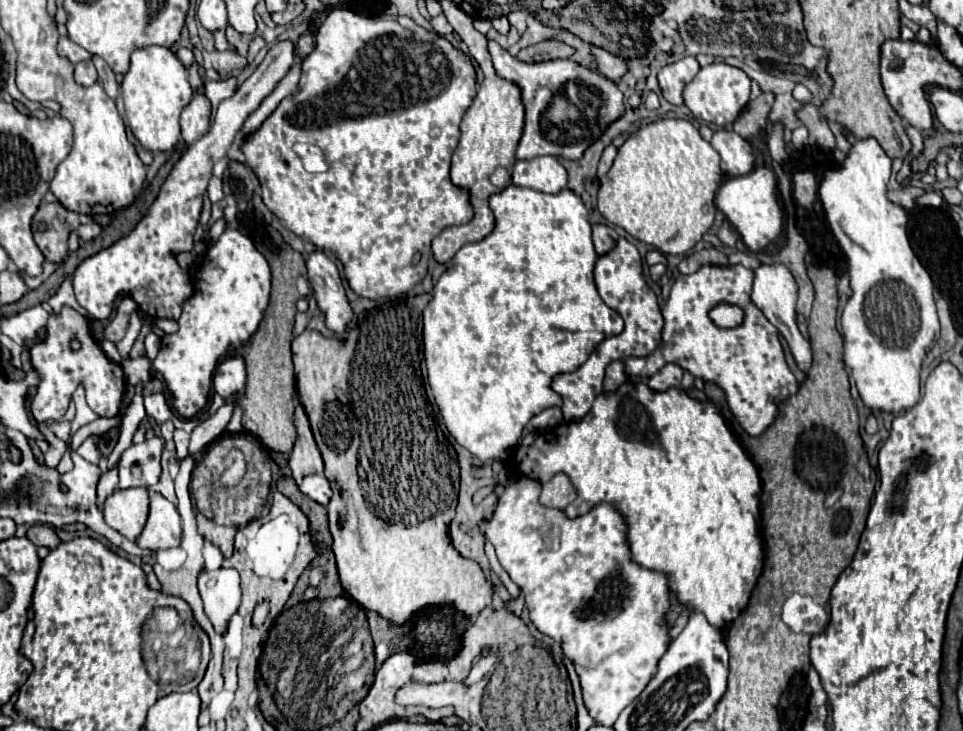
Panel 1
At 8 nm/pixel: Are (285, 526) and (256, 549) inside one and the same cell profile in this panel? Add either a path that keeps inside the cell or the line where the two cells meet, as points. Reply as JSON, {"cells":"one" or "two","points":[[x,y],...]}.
{"cells":"one","points":[[270,541]]}

